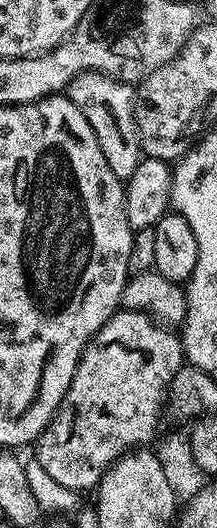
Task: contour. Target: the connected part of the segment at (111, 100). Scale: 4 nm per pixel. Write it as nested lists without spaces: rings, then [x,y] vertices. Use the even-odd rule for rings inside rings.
[[[89,71],[88,73],[78,73],[68,83],[65,95],[71,100],[73,107],[77,107],[77,111],[81,111],[81,115],[85,115],[89,127],[93,127],[93,135],[97,135],[97,143],[101,143],[101,155],[105,155],[105,163],[109,163],[113,175],[117,175],[120,179],[133,175],[133,171],[141,159],[141,150],[136,131],[135,95],[132,86],[126,81],[118,81],[117,78],[111,77],[107,73]]]

